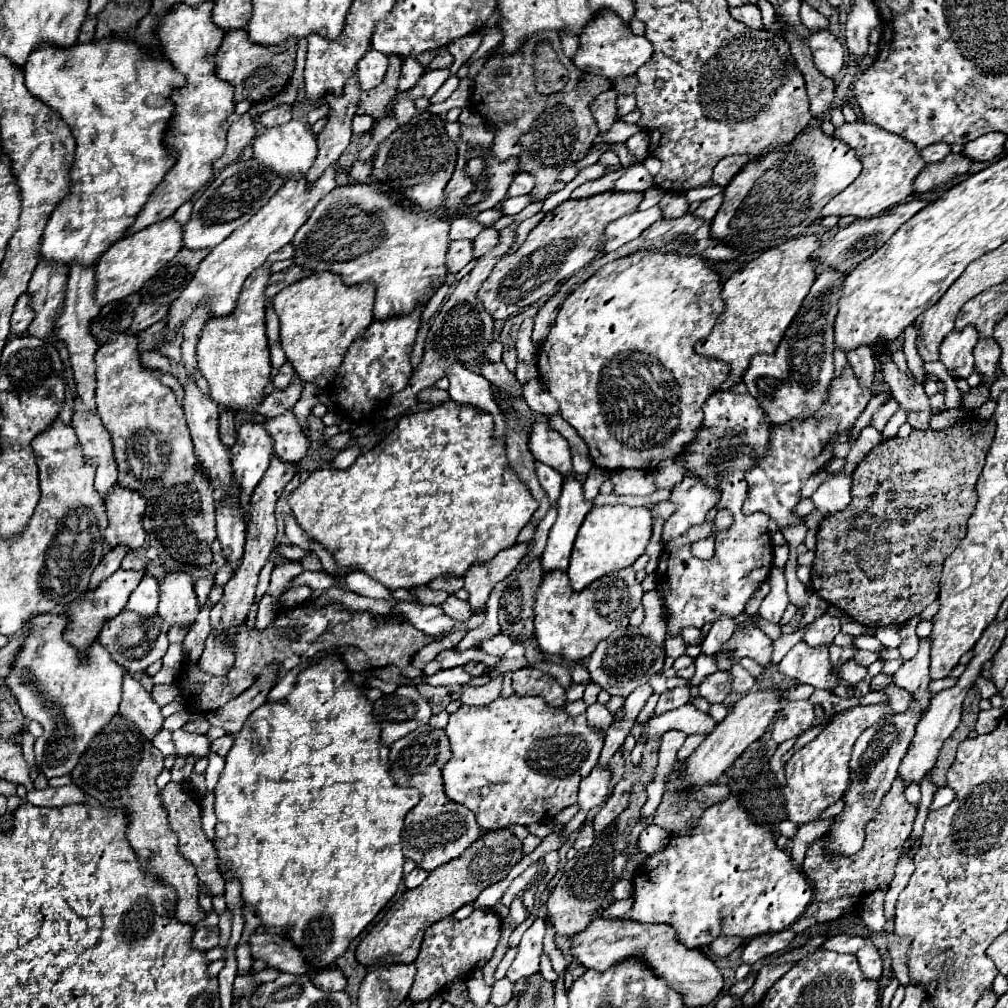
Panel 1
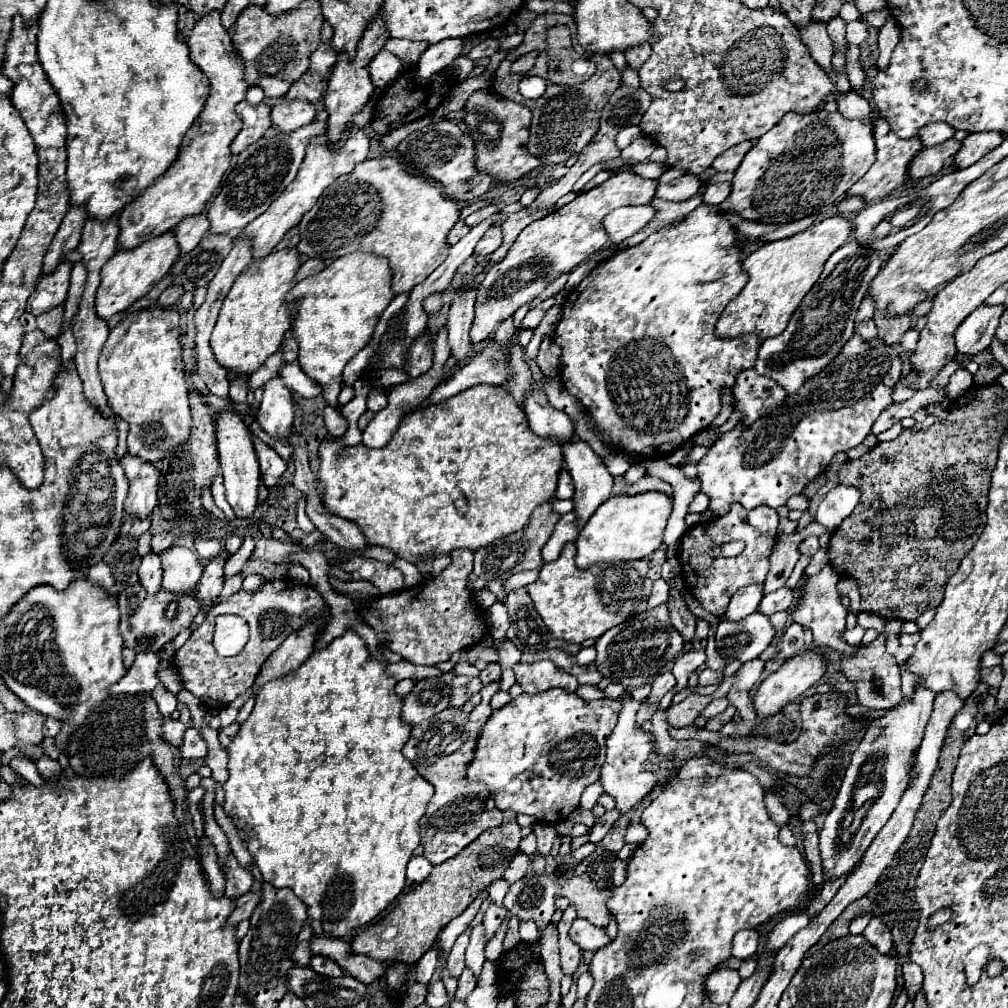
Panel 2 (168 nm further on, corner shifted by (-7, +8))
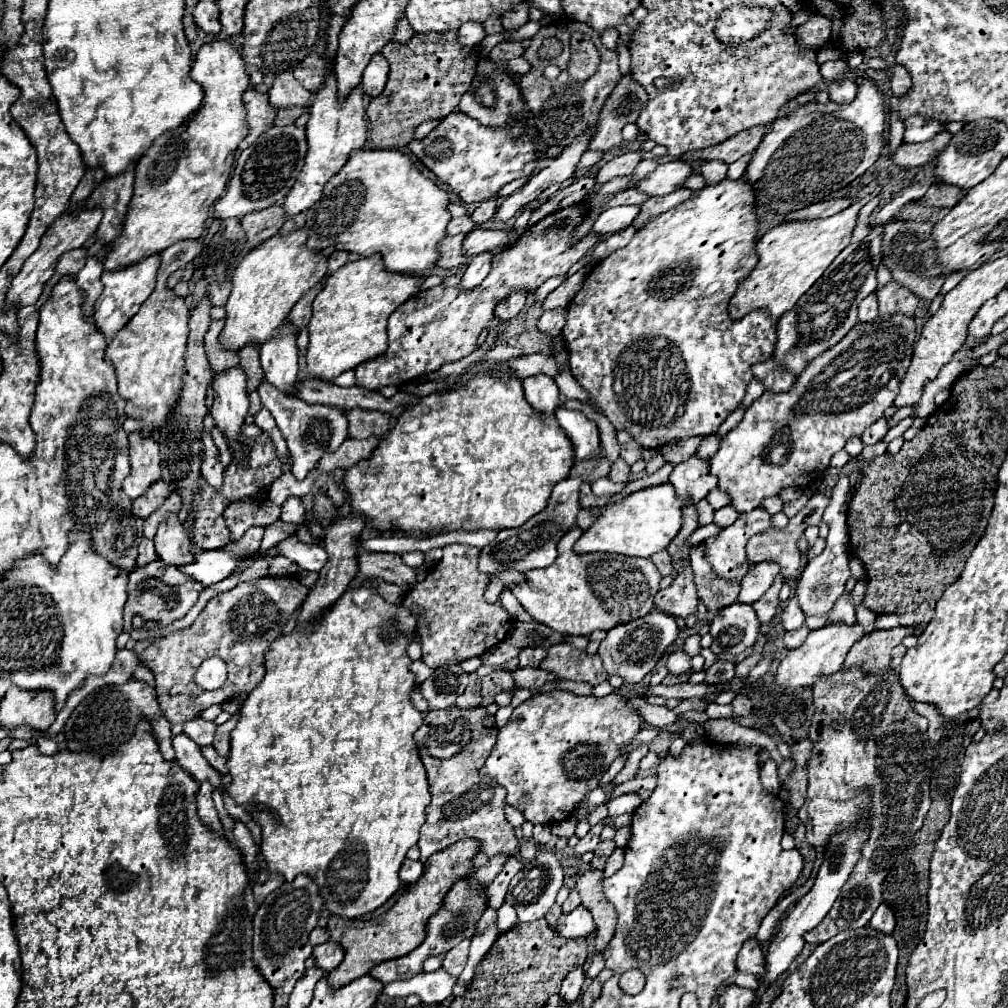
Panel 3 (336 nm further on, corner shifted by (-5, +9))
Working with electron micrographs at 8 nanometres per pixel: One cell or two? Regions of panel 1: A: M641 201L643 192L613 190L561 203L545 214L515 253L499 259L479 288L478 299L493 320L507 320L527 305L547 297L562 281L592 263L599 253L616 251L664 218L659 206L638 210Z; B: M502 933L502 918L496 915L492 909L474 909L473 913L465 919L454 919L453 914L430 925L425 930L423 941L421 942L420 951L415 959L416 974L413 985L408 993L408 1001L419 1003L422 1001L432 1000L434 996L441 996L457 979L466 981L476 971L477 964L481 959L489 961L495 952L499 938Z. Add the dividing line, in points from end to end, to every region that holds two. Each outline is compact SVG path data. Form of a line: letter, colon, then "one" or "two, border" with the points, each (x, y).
A: two, border (638, 210), (620, 216), (604, 229), (604, 249)
B: one

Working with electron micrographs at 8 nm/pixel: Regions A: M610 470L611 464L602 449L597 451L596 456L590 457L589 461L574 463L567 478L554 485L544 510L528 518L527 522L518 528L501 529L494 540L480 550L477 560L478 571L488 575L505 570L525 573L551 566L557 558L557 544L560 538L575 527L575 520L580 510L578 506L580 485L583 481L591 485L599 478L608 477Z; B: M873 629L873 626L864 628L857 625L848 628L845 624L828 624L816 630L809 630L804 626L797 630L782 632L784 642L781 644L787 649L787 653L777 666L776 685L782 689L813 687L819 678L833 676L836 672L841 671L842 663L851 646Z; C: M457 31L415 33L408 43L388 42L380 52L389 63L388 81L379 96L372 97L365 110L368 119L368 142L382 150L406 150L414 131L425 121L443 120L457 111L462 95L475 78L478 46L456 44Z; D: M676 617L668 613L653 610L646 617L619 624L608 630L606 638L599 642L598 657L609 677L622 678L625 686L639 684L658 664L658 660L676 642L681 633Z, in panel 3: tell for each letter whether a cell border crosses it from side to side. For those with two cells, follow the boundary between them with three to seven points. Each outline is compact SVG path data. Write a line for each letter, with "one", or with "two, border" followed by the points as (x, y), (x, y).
A: one
B: two, border (811, 630), (799, 645), (787, 651)
C: one
D: one

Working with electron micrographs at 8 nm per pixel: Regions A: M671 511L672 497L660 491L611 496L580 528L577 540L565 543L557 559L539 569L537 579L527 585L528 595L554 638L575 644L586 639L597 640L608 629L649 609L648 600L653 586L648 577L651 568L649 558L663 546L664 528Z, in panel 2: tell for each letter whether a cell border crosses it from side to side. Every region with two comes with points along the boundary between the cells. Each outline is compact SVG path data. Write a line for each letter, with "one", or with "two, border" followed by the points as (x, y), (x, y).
A: two, border (575, 542), (574, 562), (580, 568), (585, 568), (599, 560), (648, 558)

